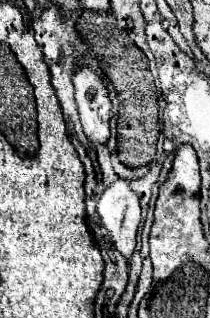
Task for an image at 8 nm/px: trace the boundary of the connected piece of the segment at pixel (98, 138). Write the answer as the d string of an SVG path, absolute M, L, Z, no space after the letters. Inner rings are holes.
M80 68L74 74L74 88L80 122L88 140L106 144L110 138L112 104L102 78L90 68Z

